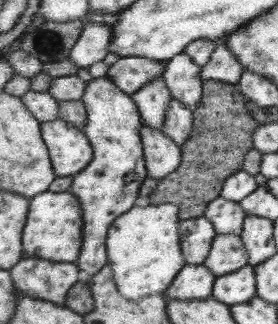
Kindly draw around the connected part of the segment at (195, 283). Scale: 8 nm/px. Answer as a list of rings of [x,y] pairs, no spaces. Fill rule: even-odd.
[[[185,265],[178,277],[168,286],[169,299],[194,300],[206,299],[212,293],[214,273],[210,268],[199,265]]]

